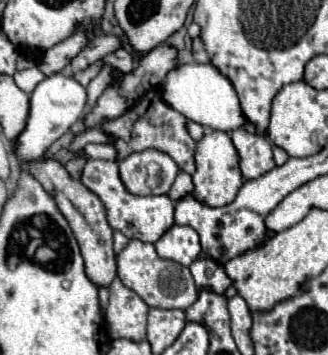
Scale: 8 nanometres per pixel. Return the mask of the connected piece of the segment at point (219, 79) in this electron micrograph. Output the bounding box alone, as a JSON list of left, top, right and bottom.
[162,63,244,131]

